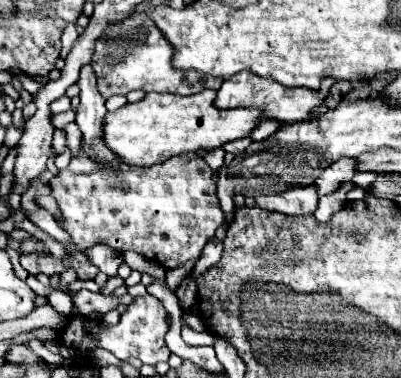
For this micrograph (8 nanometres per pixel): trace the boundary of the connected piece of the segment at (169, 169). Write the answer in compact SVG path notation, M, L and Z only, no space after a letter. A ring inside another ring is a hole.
M80 146L80 156L74 158L74 160L70 162L70 166L68 166L66 170L62 170L62 172L60 172L56 178L52 178L52 182L50 182L52 188L54 188L54 190L52 190L52 196L56 198L56 202L58 202L58 206L60 206L60 210L62 210L62 218L56 220L56 222L58 222L60 228L64 228L68 234L72 234L72 240L76 242L76 246L84 250L84 248L90 248L90 246L94 246L94 244L98 244L98 242L106 242L110 248L114 248L114 250L118 250L118 252L136 250L138 254L142 254L142 256L146 256L146 258L158 262L158 264L164 266L164 268L180 268L180 266L184 266L188 260L196 260L196 258L200 256L204 244L208 242L208 238L212 238L214 232L216 232L216 230L222 226L222 222L224 222L224 214L222 214L220 202L218 202L218 198L216 198L216 184L214 184L214 180L212 180L214 170L212 170L200 156L196 156L196 154L192 154L192 152L188 152L188 154L178 154L178 156L168 158L168 160L162 162L162 164L152 167L135 166L130 170L126 170L126 168L130 168L130 166L118 166L118 168L115 169L108 164L109 163L105 163L101 167L101 164L92 162L90 158L86 158L86 154L82 154L82 146ZM122 192L134 192L134 204L118 204L118 194L122 194Z

